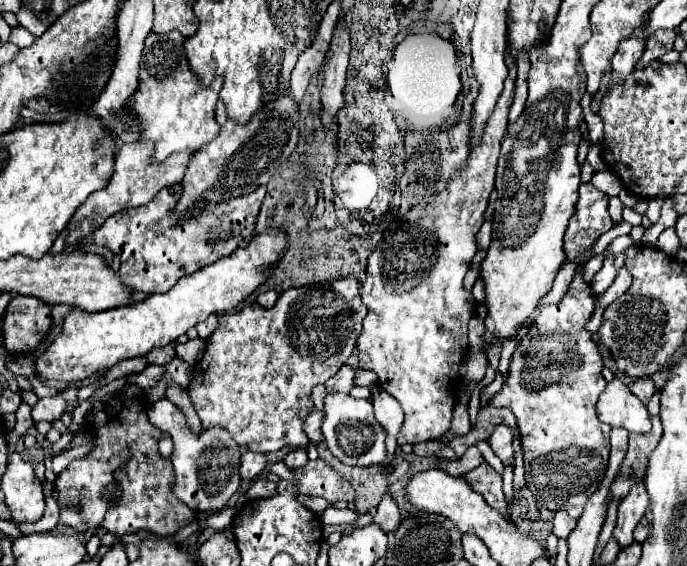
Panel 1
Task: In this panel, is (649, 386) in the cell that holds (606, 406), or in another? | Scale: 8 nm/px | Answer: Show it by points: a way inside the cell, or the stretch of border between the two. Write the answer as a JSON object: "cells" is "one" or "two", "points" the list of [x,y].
{"cells":"two","points":[[628,383],[629,389],[639,399],[641,399],[641,401],[644,404],[646,404]]}

